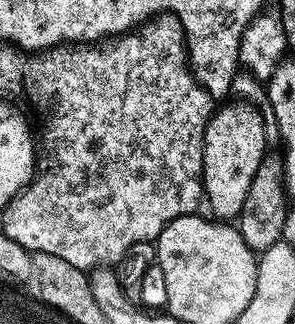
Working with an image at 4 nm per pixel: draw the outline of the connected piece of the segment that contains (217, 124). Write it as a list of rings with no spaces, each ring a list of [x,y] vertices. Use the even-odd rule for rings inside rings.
[[[229,103],[213,111],[204,135],[204,200],[207,211],[221,222],[232,222],[239,217],[250,182],[254,182],[254,174],[258,174],[258,166],[270,148],[259,110],[248,103]]]

